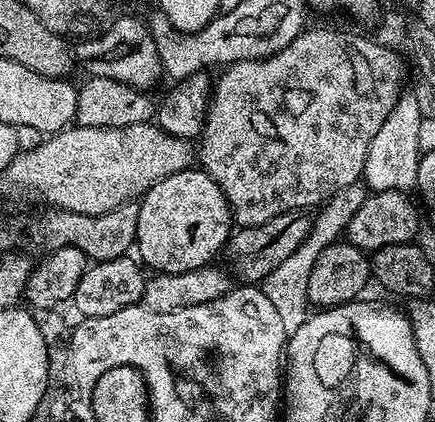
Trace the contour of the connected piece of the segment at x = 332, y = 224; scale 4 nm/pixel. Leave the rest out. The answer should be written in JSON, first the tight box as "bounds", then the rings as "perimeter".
{"bounds":[260,184,367,336],"perimeter":[[[355,184],[334,195],[327,202],[323,202],[317,213],[313,215],[310,235],[306,237],[304,244],[300,248],[296,248],[296,252],[292,252],[276,268],[272,268],[272,272],[268,272],[268,276],[262,279],[260,289],[266,293],[268,300],[272,300],[276,312],[284,324],[284,332],[287,336],[294,334],[296,328],[300,328],[300,324],[304,324],[307,320],[308,309],[306,310],[306,306],[308,307],[310,302],[308,280],[312,276],[312,268],[316,268],[316,260],[320,258],[320,252],[339,241],[340,235],[345,231],[346,225],[350,223],[352,215],[360,208],[367,193],[365,185]]]}

